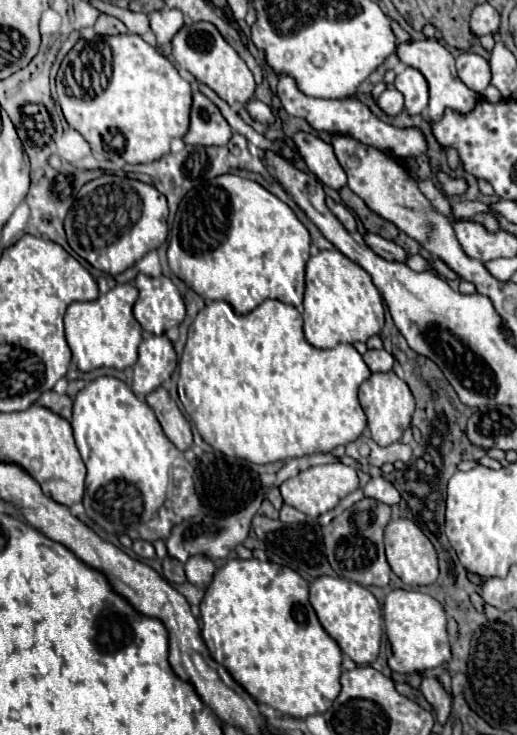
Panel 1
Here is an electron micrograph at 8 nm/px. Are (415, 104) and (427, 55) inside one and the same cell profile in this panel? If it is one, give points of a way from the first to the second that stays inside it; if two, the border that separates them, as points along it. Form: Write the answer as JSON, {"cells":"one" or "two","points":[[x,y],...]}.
{"cells":"two","points":[[405,66],[418,69],[428,82],[429,105],[425,113]]}

